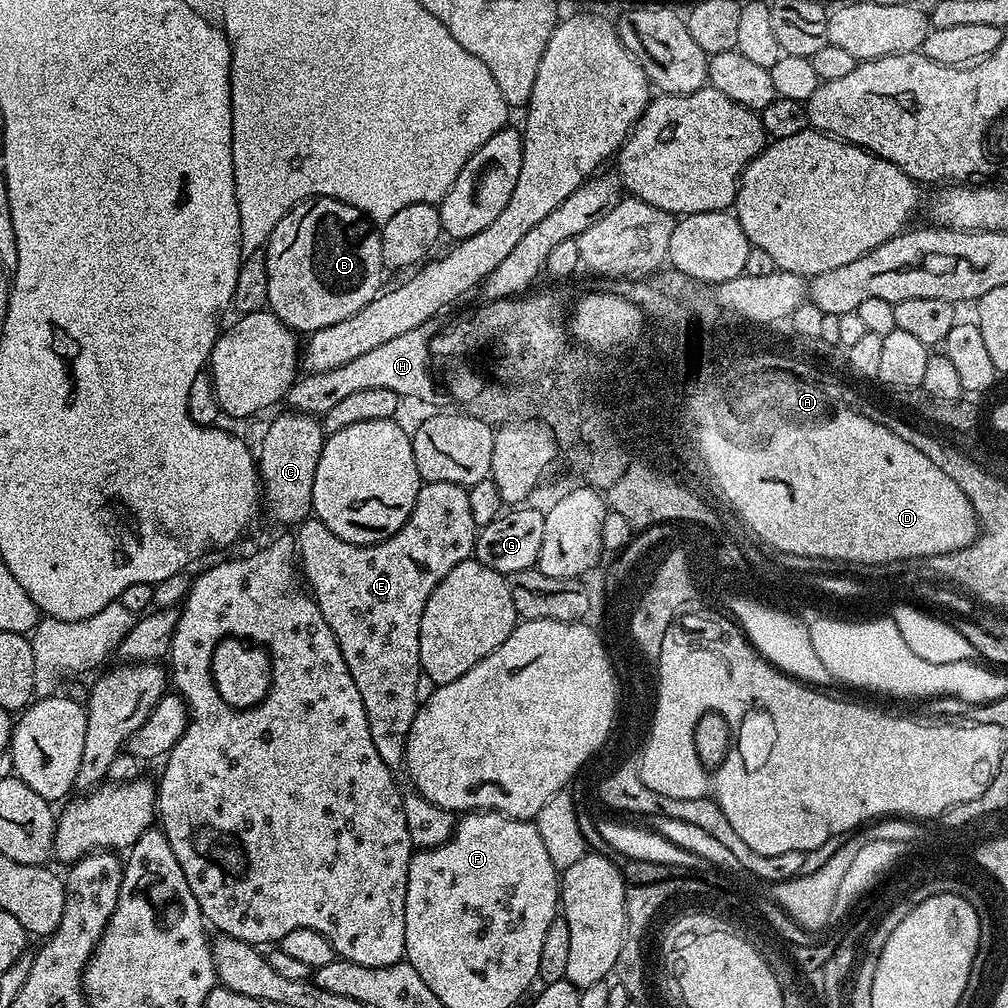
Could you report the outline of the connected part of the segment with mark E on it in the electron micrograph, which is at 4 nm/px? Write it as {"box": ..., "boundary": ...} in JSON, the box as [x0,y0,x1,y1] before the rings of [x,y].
{"box":[294,482,477,766],"boundary":[[[454,482],[421,483],[410,518],[393,536],[378,544],[357,546],[346,542],[315,518],[303,521],[295,529],[294,552],[298,557],[299,571],[300,568],[304,571],[304,576],[312,587],[310,595],[320,607],[322,618],[326,618],[338,642],[342,658],[350,670],[350,678],[354,678],[354,686],[358,686],[358,694],[362,694],[370,726],[370,738],[374,738],[378,754],[390,766],[399,765],[403,761],[404,747],[410,734],[410,726],[414,722],[418,697],[421,695],[422,610],[426,610],[426,602],[434,586],[438,586],[438,582],[442,582],[442,578],[446,578],[446,574],[450,574],[450,570],[454,570],[458,562],[473,555],[477,535],[476,523],[470,515],[468,488]]]}

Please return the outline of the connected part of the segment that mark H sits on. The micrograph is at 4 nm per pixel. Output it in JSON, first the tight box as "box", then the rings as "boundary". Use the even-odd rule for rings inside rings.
{"box":[286,323,434,414],"boundary":[[[431,323],[418,326],[414,330],[406,330],[406,334],[398,334],[398,338],[390,338],[390,342],[382,342],[382,346],[374,346],[374,350],[366,350],[358,358],[353,358],[332,370],[304,374],[293,384],[286,397],[287,403],[297,412],[323,414],[337,402],[342,402],[346,394],[354,394],[358,390],[386,388],[394,390],[401,398],[410,398],[418,402],[422,396],[432,396],[432,379],[434,372],[428,369],[431,338],[434,328]]]}

